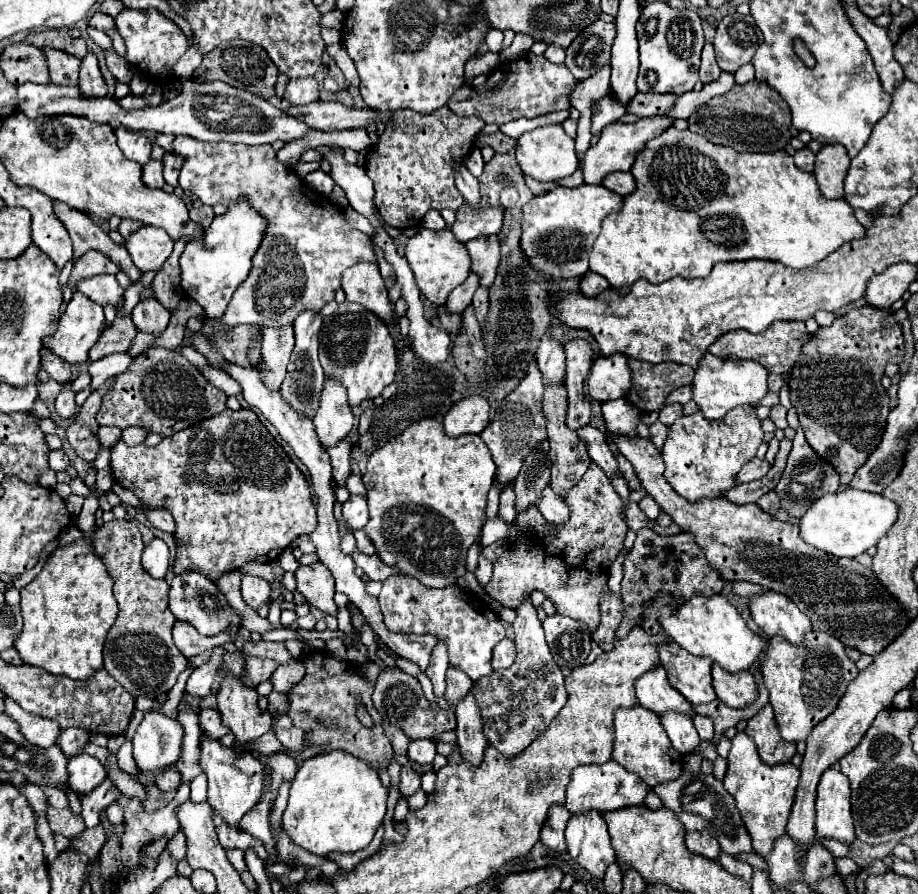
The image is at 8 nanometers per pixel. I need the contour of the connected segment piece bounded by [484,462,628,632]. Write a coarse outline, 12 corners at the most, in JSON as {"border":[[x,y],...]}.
{"border":[[590,462],[562,496],[554,538],[508,542],[486,592],[518,608],[534,590],[556,612],[600,622],[626,550],[622,500]]}

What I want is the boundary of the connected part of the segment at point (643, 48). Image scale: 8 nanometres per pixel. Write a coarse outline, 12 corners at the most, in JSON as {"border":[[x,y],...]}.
{"border":[[694,10],[640,14],[638,92],[684,94],[704,46]]}

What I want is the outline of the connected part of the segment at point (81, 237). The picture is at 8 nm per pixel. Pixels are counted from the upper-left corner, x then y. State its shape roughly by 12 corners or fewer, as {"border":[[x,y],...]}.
{"border":[[54,202],[72,238],[73,263],[100,250],[136,284],[142,272],[128,250],[114,244],[82,212]]}

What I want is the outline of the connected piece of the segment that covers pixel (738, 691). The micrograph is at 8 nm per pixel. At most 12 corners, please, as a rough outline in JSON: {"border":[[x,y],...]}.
{"border":[[714,664],[716,696],[730,708],[758,698],[750,672],[730,674]]}

